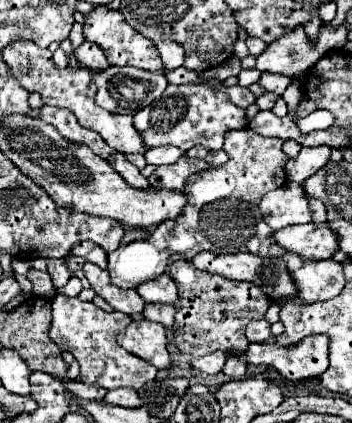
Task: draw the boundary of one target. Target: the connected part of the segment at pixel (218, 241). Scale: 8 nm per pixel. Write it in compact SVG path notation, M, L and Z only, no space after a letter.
M251 129L227 133L223 149L229 155L229 161L221 167L209 167L209 169L195 173L187 179L187 183L181 191L187 197L187 205L183 207L179 217L163 221L147 241L133 241L125 247L121 245L119 249L115 249L107 255L107 271L111 275L111 283L115 283L121 289L137 289L137 285L163 275L169 265L171 255L183 257L183 259L193 259L201 251L213 251L213 253L249 251L249 253L261 255L261 257L281 257L285 253L285 249L281 245L277 245L277 241L273 239L273 229L263 221L263 217L259 213L261 197L271 189L283 187L283 183L287 181L287 175L285 175L287 155L283 153L281 145L283 145L283 141L279 141L275 137L263 137Z

